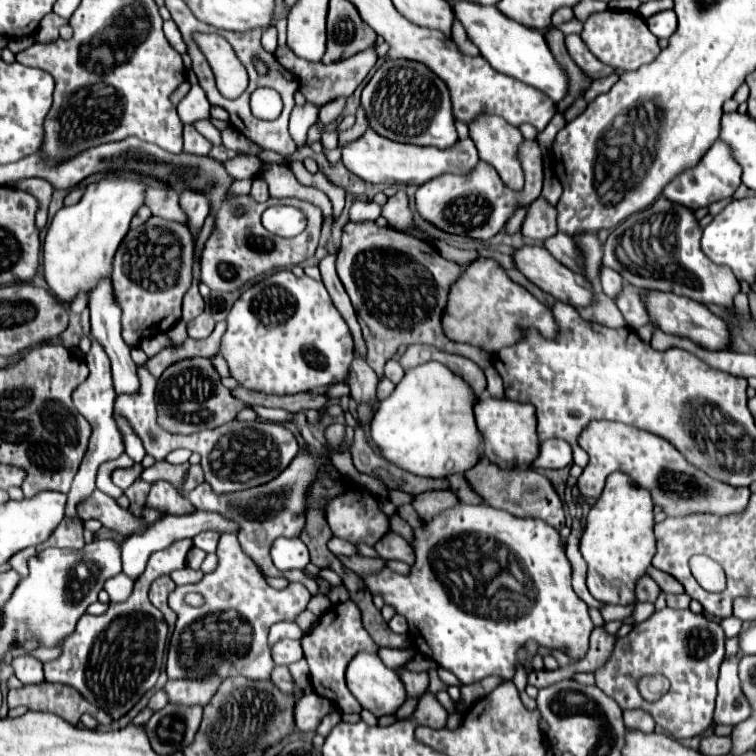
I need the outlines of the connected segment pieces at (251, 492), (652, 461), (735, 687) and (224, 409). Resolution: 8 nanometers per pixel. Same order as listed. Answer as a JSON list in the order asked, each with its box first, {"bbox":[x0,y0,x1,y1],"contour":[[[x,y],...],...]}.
[{"bbox":[189,453,337,596],"contour":[[[299,453],[295,457],[295,461],[291,461],[291,465],[273,481],[269,481],[267,485],[259,485],[255,489],[247,489],[247,491],[239,491],[239,493],[225,493],[225,495],[217,495],[211,491],[211,487],[207,483],[197,485],[193,491],[189,491],[189,501],[195,505],[195,509],[203,509],[203,511],[217,511],[225,517],[231,517],[233,521],[237,521],[241,525],[237,534],[241,549],[259,565],[263,567],[265,575],[269,577],[284,577],[289,582],[303,583],[312,596],[317,595],[318,585],[310,578],[308,572],[301,570],[290,570],[281,572],[269,557],[269,549],[271,543],[277,537],[297,537],[299,531],[305,525],[305,495],[307,489],[311,487],[311,483],[323,473],[329,471],[333,477],[337,477],[337,469],[331,465],[327,455],[321,453]]]},{"bbox":[577,421,749,517],"contour":[[[597,421],[591,423],[581,435],[579,445],[587,451],[589,463],[583,469],[577,487],[583,497],[599,499],[605,481],[611,473],[621,471],[629,475],[639,487],[647,489],[653,497],[653,503],[663,509],[667,517],[687,517],[695,513],[711,513],[719,517],[735,515],[745,509],[749,503],[749,489],[747,487],[731,487],[723,481],[717,481],[697,469],[687,457],[677,451],[669,441],[659,435],[611,421]]]},{"bbox":[713,653,751,725],"contour":[[[737,653],[735,657],[725,659],[721,665],[721,675],[717,683],[719,695],[717,695],[717,707],[713,717],[717,725],[735,725],[751,715],[751,707],[747,705],[747,699],[739,689],[739,677],[737,677],[739,657],[743,655]]]},{"bbox":[155,357,245,435],"contour":[[[203,357],[183,359],[169,365],[159,377],[155,401],[157,401],[159,425],[163,425],[163,429],[171,433],[181,435],[191,435],[203,429],[215,429],[219,425],[225,425],[237,419],[237,413],[245,407],[243,401],[233,397],[233,393],[227,387],[223,387],[221,377],[213,367],[211,359]]]}]

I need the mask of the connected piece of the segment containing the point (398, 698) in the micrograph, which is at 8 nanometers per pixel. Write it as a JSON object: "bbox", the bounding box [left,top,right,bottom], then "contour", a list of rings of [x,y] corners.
{"bbox":[347,651,407,717],"contour":[[[361,651],[351,659],[351,663],[347,667],[347,687],[355,695],[355,699],[363,705],[363,709],[369,709],[377,717],[395,713],[407,699],[405,685],[399,679],[399,675],[393,669],[385,667],[383,661],[379,659],[379,655],[373,655],[367,651]]]}

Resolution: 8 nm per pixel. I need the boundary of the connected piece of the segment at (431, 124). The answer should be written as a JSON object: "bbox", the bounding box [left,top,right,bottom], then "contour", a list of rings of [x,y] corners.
{"bbox":[361,59,457,147],"contour":[[[387,59],[371,77],[361,93],[361,107],[369,121],[369,129],[399,143],[451,147],[457,141],[451,95],[443,79],[427,65],[411,59]]]}

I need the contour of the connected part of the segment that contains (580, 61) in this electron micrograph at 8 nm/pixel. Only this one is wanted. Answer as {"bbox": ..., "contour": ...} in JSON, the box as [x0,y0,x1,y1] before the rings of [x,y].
{"bbox":[565,35,613,79],"contour":[[[567,35],[565,37],[565,45],[567,45],[567,51],[569,55],[573,57],[573,61],[593,79],[599,79],[599,77],[605,77],[605,75],[611,75],[613,69],[609,65],[603,65],[589,49],[587,45],[581,41],[579,35]]]}

